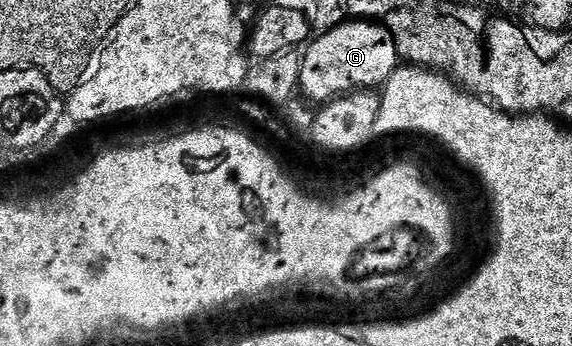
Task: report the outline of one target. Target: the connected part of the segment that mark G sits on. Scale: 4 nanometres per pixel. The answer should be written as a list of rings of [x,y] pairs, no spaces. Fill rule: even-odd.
[[[348,19],[345,25],[338,24],[325,28],[325,33],[320,38],[317,36],[302,53],[299,92],[305,100],[316,105],[332,101],[354,89],[383,86],[398,67],[396,44],[392,33],[383,24],[367,19]]]

